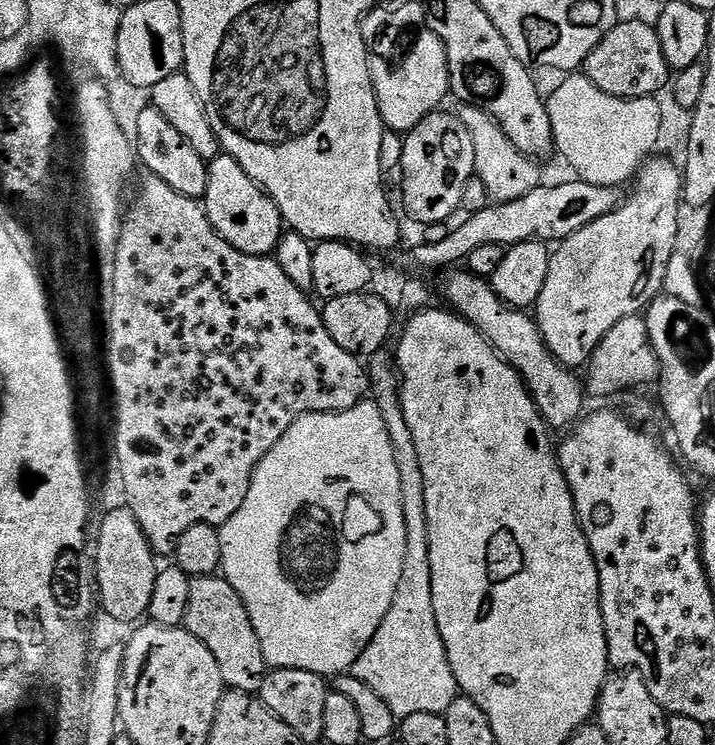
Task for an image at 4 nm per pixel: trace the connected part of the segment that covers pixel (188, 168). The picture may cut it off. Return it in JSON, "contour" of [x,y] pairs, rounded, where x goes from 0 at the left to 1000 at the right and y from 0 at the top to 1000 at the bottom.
{"contour":[[[204,144],[199,153],[193,153],[193,174],[187,184],[187,203],[193,211],[194,219],[207,224],[206,230],[214,236],[227,239],[238,255],[249,255],[267,268],[280,268],[288,260],[291,254],[291,220],[285,211],[271,201],[271,196],[227,153],[215,144]]]}

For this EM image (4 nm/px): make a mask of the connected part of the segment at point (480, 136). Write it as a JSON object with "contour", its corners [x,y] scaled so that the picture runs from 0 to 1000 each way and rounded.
{"contour":[[[664,140],[648,141],[641,154],[646,169],[657,174],[657,191],[663,191],[664,235],[677,246],[677,252],[688,262],[690,270],[706,274],[757,251],[755,226],[750,221],[754,219],[745,211],[730,207],[730,201],[724,201],[719,191],[713,191],[713,185],[702,177],[690,156],[676,150]]]}

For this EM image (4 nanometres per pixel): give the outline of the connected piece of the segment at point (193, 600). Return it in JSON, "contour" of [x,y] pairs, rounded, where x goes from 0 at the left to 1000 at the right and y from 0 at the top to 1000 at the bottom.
{"contour":[[[312,772],[266,777],[266,808],[260,813],[256,842],[271,851],[271,856],[277,856],[277,862],[283,862],[294,878],[299,878],[299,889],[305,889],[305,899],[310,899],[315,925],[362,930],[369,909],[378,901],[366,878],[366,862],[361,862],[361,851],[350,835],[350,824],[338,803],[333,803],[333,792],[327,792]]]}

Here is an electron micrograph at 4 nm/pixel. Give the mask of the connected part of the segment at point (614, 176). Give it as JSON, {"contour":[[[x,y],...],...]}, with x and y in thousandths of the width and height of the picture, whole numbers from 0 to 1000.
{"contour":[[[804,97],[787,103],[787,107],[772,125],[765,125],[764,138],[766,142],[766,152],[769,153],[769,169],[772,170],[773,195],[786,207],[787,212],[797,220],[801,231],[810,240],[825,244],[827,248],[869,251],[871,246],[880,244],[894,232],[902,217],[913,208],[912,201],[916,199],[923,180],[926,177],[926,145],[922,140],[922,133],[916,130],[906,130],[903,133],[867,133],[859,132],[857,128],[848,126],[846,122],[836,119],[825,110],[822,102],[814,97]]]}

